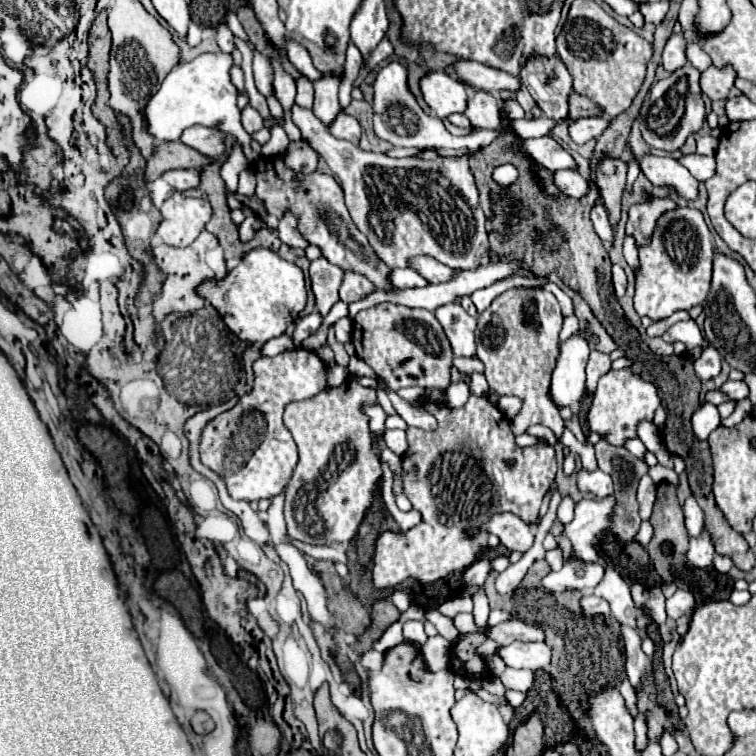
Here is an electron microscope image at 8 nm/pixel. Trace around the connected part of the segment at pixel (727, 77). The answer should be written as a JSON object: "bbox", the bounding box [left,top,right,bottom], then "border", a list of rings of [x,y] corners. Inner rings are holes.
{"bbox":[700,66,734,100],"border":[[[710,66],[700,74],[700,90],[710,100],[726,100],[730,88],[734,86],[734,72],[730,68],[714,68]]]}

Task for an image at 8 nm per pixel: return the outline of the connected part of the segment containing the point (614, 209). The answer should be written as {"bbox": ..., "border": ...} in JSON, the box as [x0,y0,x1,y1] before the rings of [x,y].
{"bbox":[596,158,628,228],"border":[[[606,158],[598,168],[596,184],[600,188],[600,198],[604,202],[612,228],[616,228],[620,220],[620,198],[626,186],[626,170],[628,170],[626,162],[610,158]]]}

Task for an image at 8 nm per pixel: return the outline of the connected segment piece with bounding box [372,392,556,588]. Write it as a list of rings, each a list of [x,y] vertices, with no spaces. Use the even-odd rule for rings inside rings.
[[[470,392],[468,402],[460,408],[452,408],[444,402],[430,402],[430,400],[424,400],[422,406],[436,416],[438,428],[426,432],[416,426],[408,426],[406,430],[408,450],[402,456],[402,472],[394,474],[394,478],[402,480],[402,492],[408,496],[412,508],[422,514],[422,522],[404,532],[386,530],[378,536],[372,558],[374,562],[372,578],[376,588],[394,588],[408,576],[414,576],[418,582],[428,584],[446,578],[450,572],[464,570],[476,560],[476,554],[486,546],[488,540],[488,534],[482,530],[478,532],[476,538],[466,534],[466,530],[470,526],[480,526],[494,512],[506,512],[506,510],[514,512],[526,522],[534,522],[542,498],[556,476],[554,448],[548,444],[534,448],[518,446],[514,442],[510,426],[500,426],[500,422],[506,416],[486,396],[476,396]]]

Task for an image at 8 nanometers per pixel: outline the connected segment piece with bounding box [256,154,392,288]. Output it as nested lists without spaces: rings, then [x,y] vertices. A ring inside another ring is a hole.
[[[284,154],[276,156],[272,164],[274,164],[272,166],[274,180],[268,180],[262,174],[256,174],[256,180],[258,180],[256,196],[262,202],[262,206],[266,208],[268,216],[274,216],[280,220],[290,210],[296,218],[298,232],[312,246],[318,246],[322,250],[322,256],[328,262],[332,262],[340,268],[354,268],[354,272],[362,272],[364,276],[368,276],[374,282],[376,288],[392,288],[386,282],[386,274],[390,268],[374,256],[374,250],[370,248],[366,236],[362,236],[362,232],[358,232],[358,228],[352,222],[348,208],[344,204],[342,186],[336,182],[336,178],[328,176],[328,174],[320,174],[320,172],[312,172],[312,174],[296,172],[286,166]]]

